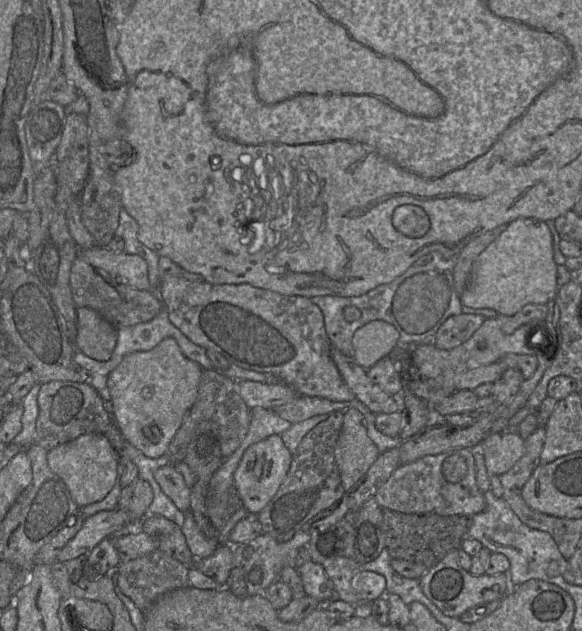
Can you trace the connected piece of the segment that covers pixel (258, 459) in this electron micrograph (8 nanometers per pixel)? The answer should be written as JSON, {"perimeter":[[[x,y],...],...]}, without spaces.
{"perimeter":[[[271,435],[245,450],[234,472],[234,483],[245,509],[250,514],[258,515],[275,496],[289,471],[292,456],[281,435]]]}

